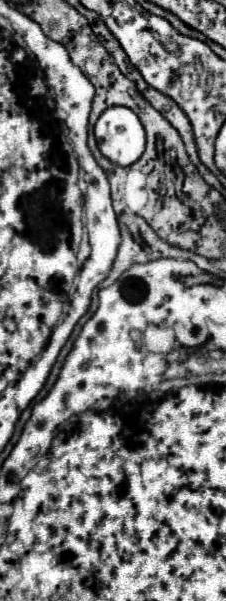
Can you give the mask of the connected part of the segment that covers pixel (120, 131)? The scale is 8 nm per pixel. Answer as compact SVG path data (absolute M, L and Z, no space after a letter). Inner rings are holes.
M127 106L107 108L95 124L95 138L101 154L119 166L133 164L145 150L143 124Z

